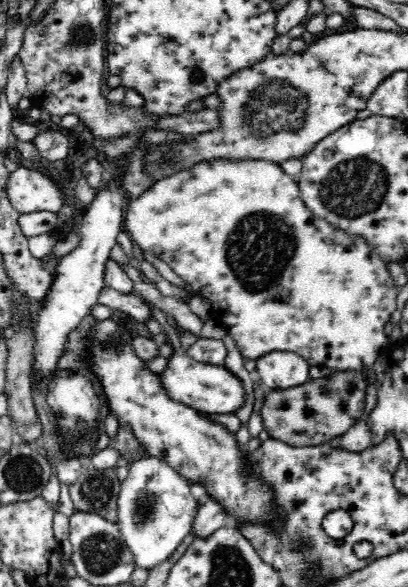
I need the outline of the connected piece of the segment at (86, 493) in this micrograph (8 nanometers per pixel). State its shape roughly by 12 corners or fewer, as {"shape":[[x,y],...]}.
{"shape":[[91,466],[69,485],[76,511],[117,522],[116,468]]}

